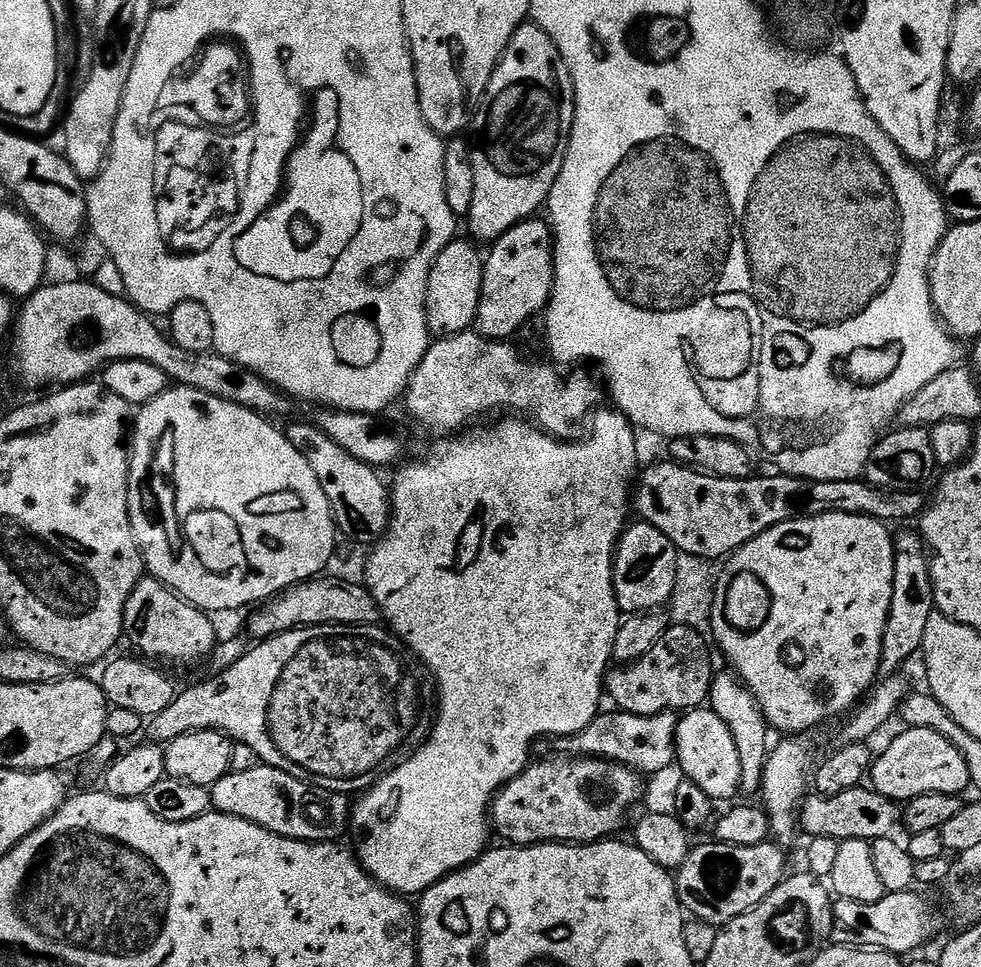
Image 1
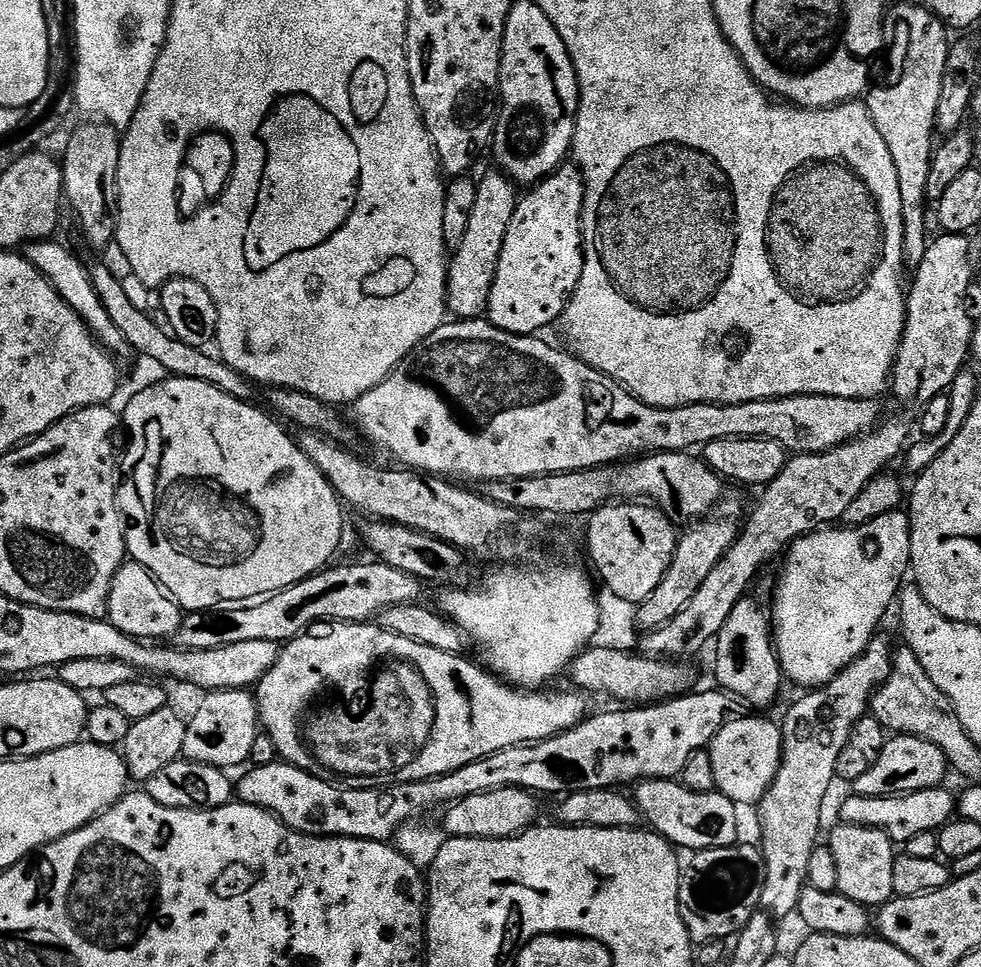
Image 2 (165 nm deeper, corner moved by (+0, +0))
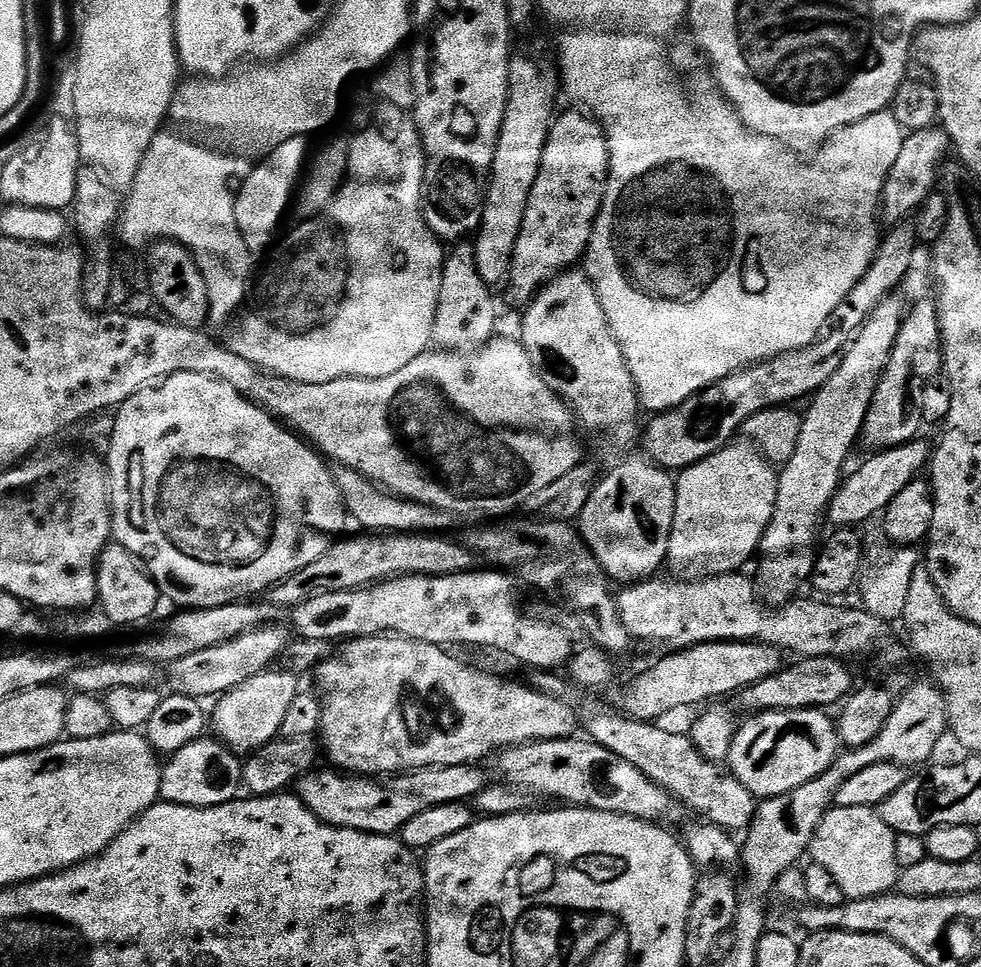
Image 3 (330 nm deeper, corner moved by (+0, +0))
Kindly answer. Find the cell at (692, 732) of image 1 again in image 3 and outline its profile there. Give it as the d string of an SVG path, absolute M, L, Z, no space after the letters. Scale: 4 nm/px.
M803 708L802 710L790 710L789 712L757 712L747 717L748 721L741 723L737 727L734 734L734 742L730 746L730 754L726 761L726 767L732 773L734 778L738 778L738 782L742 782L742 786L746 786L746 790L750 790L750 794L760 800L769 800L772 796L781 796L790 790L798 790L798 786L802 786L806 782L810 782L814 778L818 778L828 767L836 760L842 751L840 736L836 733L836 720L828 717L827 711L819 708Z

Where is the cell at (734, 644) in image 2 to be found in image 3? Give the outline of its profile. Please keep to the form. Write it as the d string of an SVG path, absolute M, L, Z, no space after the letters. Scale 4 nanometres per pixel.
M893 294L891 296L887 296L886 298L882 298L882 302L878 302L878 307L874 310L874 314L870 314L870 318L866 322L866 326L862 326L862 330L858 334L858 338L854 338L854 342L846 350L846 358L842 362L842 366L838 366L838 370L834 370L834 374L831 376L830 382L826 382L823 386L821 386L821 388L817 390L817 392L815 392L810 400L810 403L812 403L812 405L809 406L808 412L805 411L803 413L804 421L802 422L802 435L798 438L798 446L795 448L794 454L790 458L790 462L786 462L779 469L778 475L776 477L776 481L778 482L778 498L774 502L774 514L772 515L770 526L766 526L766 534L762 538L762 542L760 543L760 547L758 549L758 561L760 560L760 580L758 576L758 588L762 593L763 599L767 601L769 605L779 606L781 604L787 604L789 600L793 599L793 597L795 597L797 593L799 593L796 591L798 591L799 588L803 586L803 584L807 585L809 581L811 581L812 571L814 571L814 569L816 568L816 557L818 555L818 540L816 544L816 535L818 535L820 532L820 520L822 524L822 517L825 515L825 513L827 513L830 502L834 498L834 494L838 491L838 489L840 489L842 477L845 475L844 459L847 458L848 451L850 451L851 448L855 446L856 440L858 444L858 441L861 439L864 430L864 423L866 422L866 414L870 410L872 399L874 398L874 394L878 390L882 374L884 373L884 371L886 370L886 366L890 362L890 354L894 350L894 342L898 338L898 334L900 333L900 326L904 323L905 315L906 300L903 295Z

